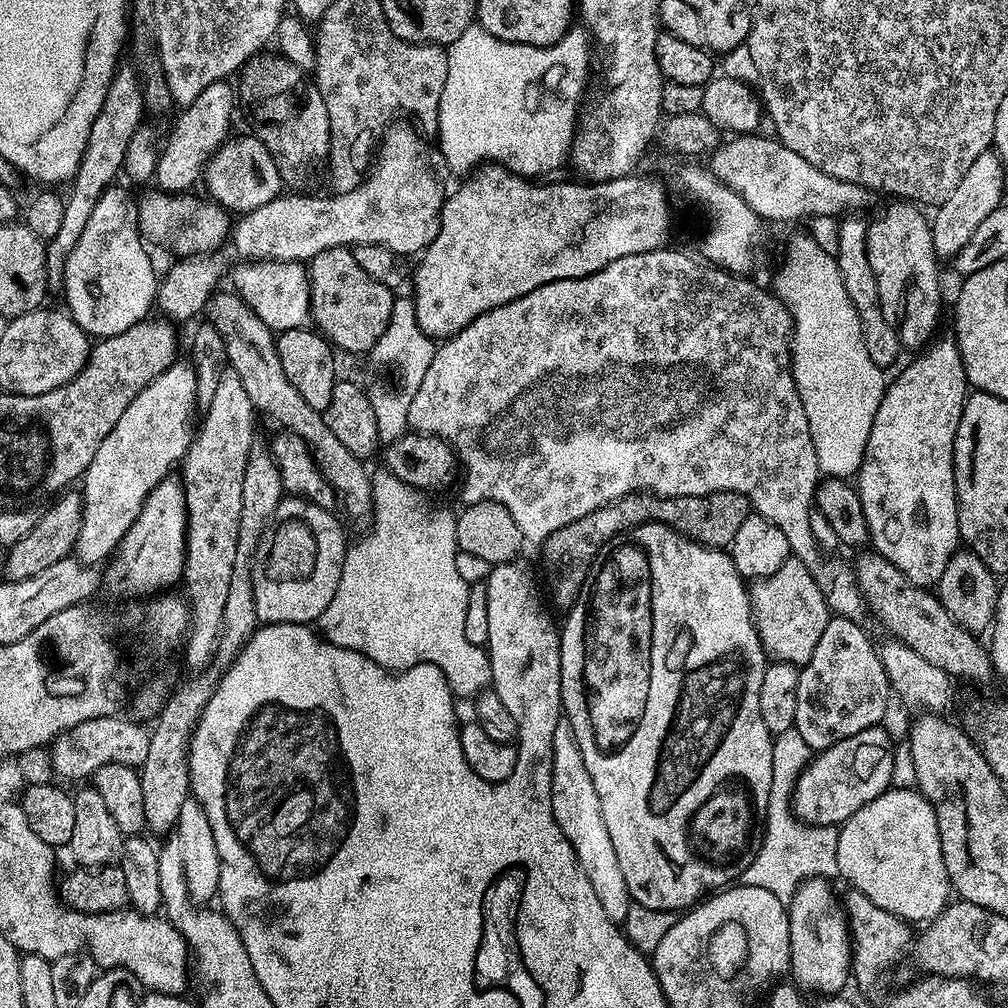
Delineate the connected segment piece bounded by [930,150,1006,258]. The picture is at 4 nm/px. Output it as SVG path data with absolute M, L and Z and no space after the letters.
M989 150L978 154L978 159L966 170L966 178L958 182L958 187L946 202L942 202L936 209L936 217L931 217L932 237L934 238L934 250L937 257L951 258L958 254L974 230L978 230L978 222L984 221L986 214L990 214L995 208L1001 207L1004 196L1004 184L1006 178L1002 174L1002 162L997 158L995 151Z

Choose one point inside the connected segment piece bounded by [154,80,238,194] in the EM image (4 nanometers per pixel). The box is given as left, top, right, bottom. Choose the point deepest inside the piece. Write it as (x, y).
(203, 125)

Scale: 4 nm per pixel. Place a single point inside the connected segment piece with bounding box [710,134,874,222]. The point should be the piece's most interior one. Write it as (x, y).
(777, 184)

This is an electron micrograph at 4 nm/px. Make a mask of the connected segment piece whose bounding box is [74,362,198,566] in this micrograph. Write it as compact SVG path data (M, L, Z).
M177 362L169 366L162 374L158 374L158 378L154 378L154 382L150 382L143 390L134 398L134 402L130 402L130 406L126 406L126 414L122 414L122 418L118 418L118 423L114 426L114 430L110 430L110 434L106 434L106 438L102 438L102 446L98 446L98 454L94 454L94 462L90 462L90 466L85 470L82 477L82 499L84 509L82 510L82 526L78 530L78 538L74 547L75 559L81 564L89 566L99 565L99 560L107 561L109 557L115 553L120 547L122 538L126 534L126 530L130 530L130 526L138 518L138 514L142 510L142 506L146 502L146 498L155 490L164 480L169 479L172 467L174 469L183 461L184 456L188 452L194 439L194 426L192 428L192 419L196 416L198 405L196 402L196 370L191 363Z

